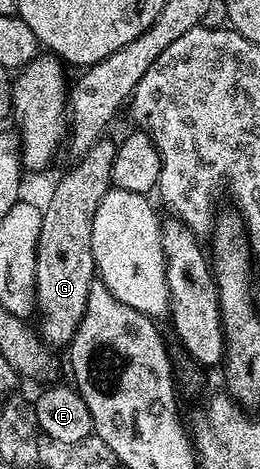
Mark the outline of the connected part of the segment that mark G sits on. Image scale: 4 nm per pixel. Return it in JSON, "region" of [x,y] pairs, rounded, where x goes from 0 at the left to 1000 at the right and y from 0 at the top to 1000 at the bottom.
{"region":[[[419,296],[373,301],[354,316],[312,328],[285,352],[285,362],[231,380],[192,412],[192,431],[162,446],[162,484],[138,557],[138,612],[131,638],[142,665],[162,665],[162,687],[138,699],[165,727],[196,740],[265,738],[292,714],[308,689],[323,680],[323,659],[338,655],[338,620],[369,597],[362,546],[354,544],[354,467],[369,458],[369,441],[385,441],[385,424],[431,399],[431,352],[446,339],[454,309]]]}

